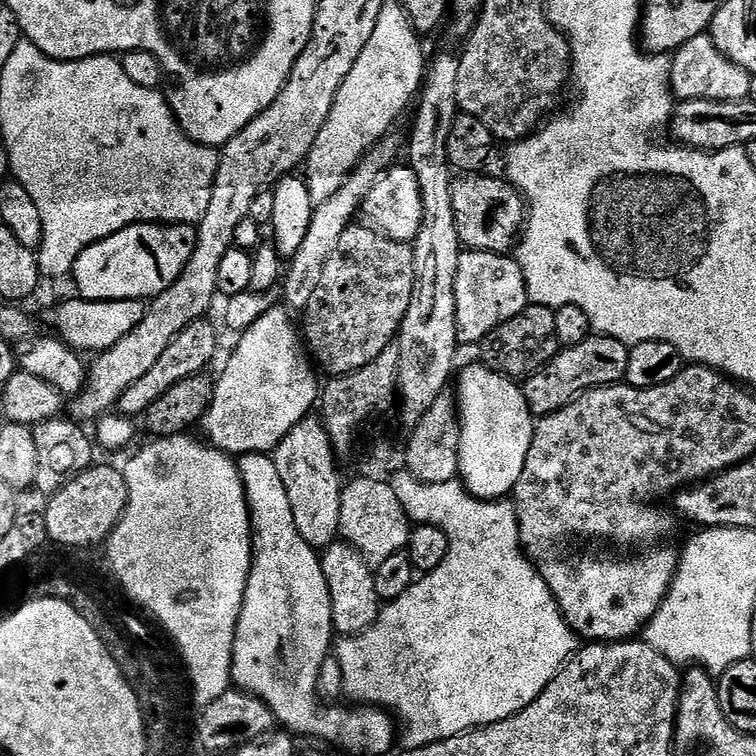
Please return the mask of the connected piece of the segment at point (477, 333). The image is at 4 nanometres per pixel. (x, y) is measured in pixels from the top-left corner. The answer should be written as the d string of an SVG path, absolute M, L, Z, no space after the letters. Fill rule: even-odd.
M461 251L458 274L454 282L456 303L456 339L461 345L479 345L502 322L527 308L528 287L520 270L520 263L511 255L499 252ZM512 259L512 260L511 260Z

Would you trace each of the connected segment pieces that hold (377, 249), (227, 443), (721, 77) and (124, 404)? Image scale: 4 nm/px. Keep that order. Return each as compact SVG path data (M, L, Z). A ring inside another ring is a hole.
M360 222L353 223L342 234L342 238L338 238L330 258L326 258L326 266L322 266L322 278L311 285L312 297L308 300L308 313L304 316L304 330L302 326L307 351L312 351L311 359L316 364L320 363L328 371L329 377L362 370L362 366L378 358L382 350L393 347L400 334L402 318L406 318L406 310L410 306L410 294L414 290L415 257L415 251L408 244L386 240Z
M281 306L268 309L237 340L239 342L234 352L219 378L216 378L211 406L200 426L204 428L205 439L227 455L264 454L273 451L280 440L313 411L312 406L315 402L317 405L320 398L320 382L317 382L310 368L311 363L302 358L302 342L297 327L295 330L289 314Z
M705 34L690 38L682 47L677 48L671 57L672 78L670 91L677 101L713 100L714 102L738 102L750 97L750 82L753 73L738 66L722 50L718 50L711 35Z
M208 318L192 321L186 330L182 330L182 334L174 338L174 342L170 342L170 346L166 346L162 358L158 358L158 362L142 378L138 378L138 382L134 382L126 394L122 394L118 405L119 415L143 417L148 408L154 406L154 402L158 402L166 390L170 390L170 386L178 386L182 378L190 378L205 371L204 367L216 356L216 328L210 321Z

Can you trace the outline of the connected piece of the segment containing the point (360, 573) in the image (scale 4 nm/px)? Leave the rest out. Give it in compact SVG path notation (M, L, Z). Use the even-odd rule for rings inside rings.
M333 542L323 549L319 562L330 596L333 629L341 637L357 636L359 632L365 632L378 619L382 607L374 590L374 572L369 561L350 544Z

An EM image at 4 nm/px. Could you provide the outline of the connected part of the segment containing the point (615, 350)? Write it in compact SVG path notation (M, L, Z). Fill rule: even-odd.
M589 334L582 342L578 342L578 346L561 347L549 364L545 364L523 381L522 391L526 406L532 411L533 417L548 416L559 408L565 408L582 392L621 383L626 374L628 349L629 345L603 334Z

